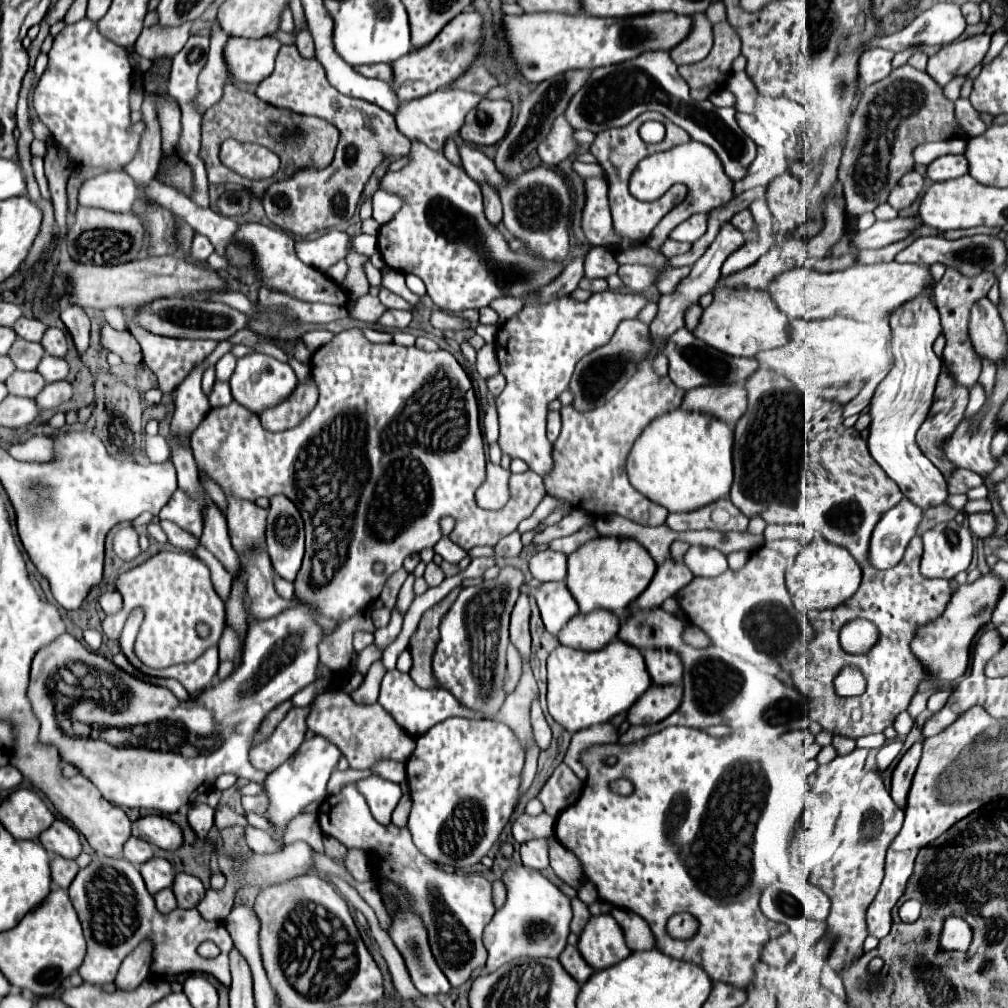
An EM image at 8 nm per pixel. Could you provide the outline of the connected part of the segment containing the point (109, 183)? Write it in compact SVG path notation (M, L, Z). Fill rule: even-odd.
M123 170L93 176L79 190L81 206L95 206L111 212L131 212L137 198L135 180Z

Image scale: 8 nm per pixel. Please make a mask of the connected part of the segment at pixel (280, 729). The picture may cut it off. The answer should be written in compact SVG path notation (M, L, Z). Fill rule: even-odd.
M311 704L305 708L291 708L287 716L279 722L275 732L267 736L261 744L253 744L249 752L249 760L257 770L273 772L285 760L289 760L305 740L307 732L307 716L311 712Z

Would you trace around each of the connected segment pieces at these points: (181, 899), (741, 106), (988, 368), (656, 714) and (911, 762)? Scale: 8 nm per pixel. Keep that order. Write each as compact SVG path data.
M177 874L173 892L177 896L179 908L195 908L201 902L201 898L205 896L205 888L203 888L201 880L191 874Z
M733 72L727 80L727 90L735 96L737 112L753 112L757 100L757 88L745 72Z
M979 356L979 362L981 362L979 382L981 382L981 386L985 388L985 392L989 396L989 392L993 390L993 382L995 382L995 368L993 368L993 364L985 356Z
M663 686L663 688L649 688L639 700L637 704L629 710L627 714L627 722L631 726L639 726L639 724L657 724L663 718L667 718L671 712L675 712L675 708L681 702L681 686Z
M921 742L913 744L905 756L899 760L899 764L895 766L893 770L893 780L891 780L891 798L895 800L895 804L903 810L905 804L907 804L907 792L911 788L911 778L913 778L913 772L919 764L919 758L921 758Z

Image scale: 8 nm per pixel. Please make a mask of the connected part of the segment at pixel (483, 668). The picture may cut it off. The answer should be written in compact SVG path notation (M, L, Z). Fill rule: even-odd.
M503 566L499 576L483 580L479 586L463 588L441 622L441 638L433 656L433 672L439 686L449 690L463 706L493 714L505 700L505 650L509 644L509 614L525 584L525 574L517 566Z

